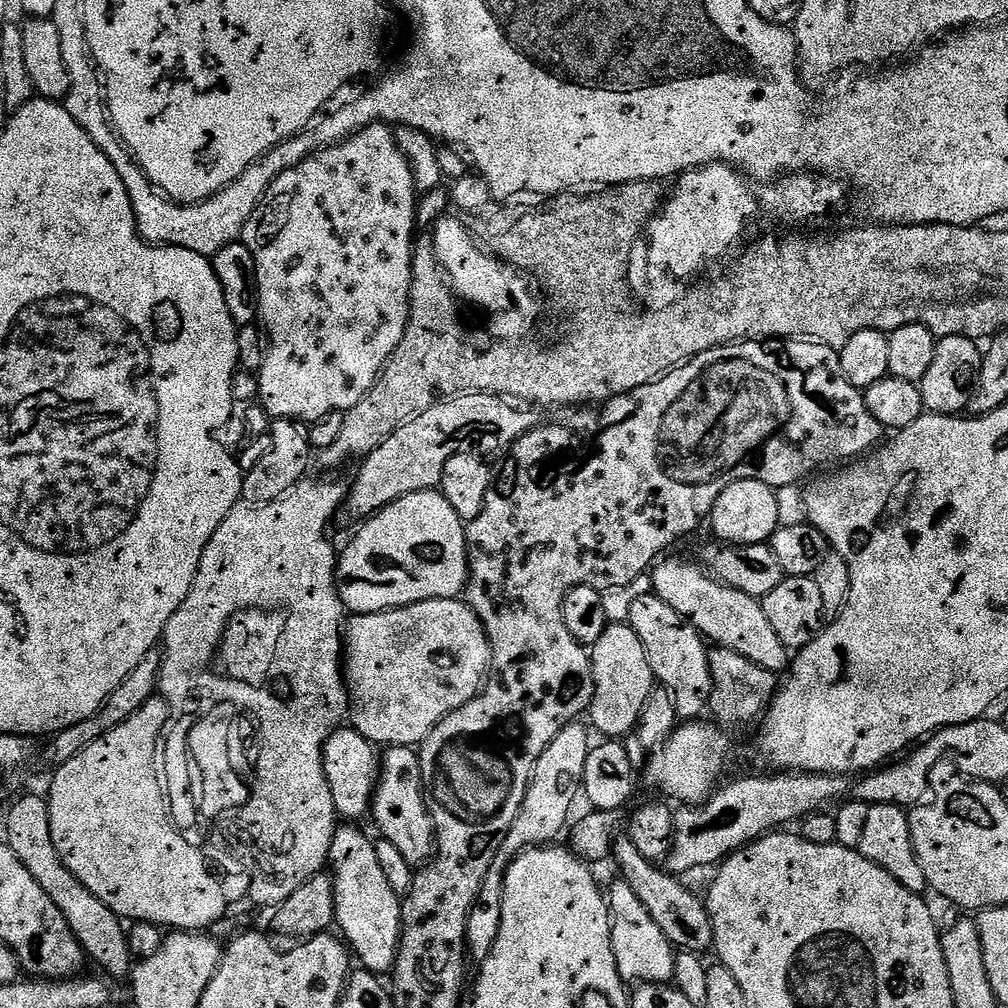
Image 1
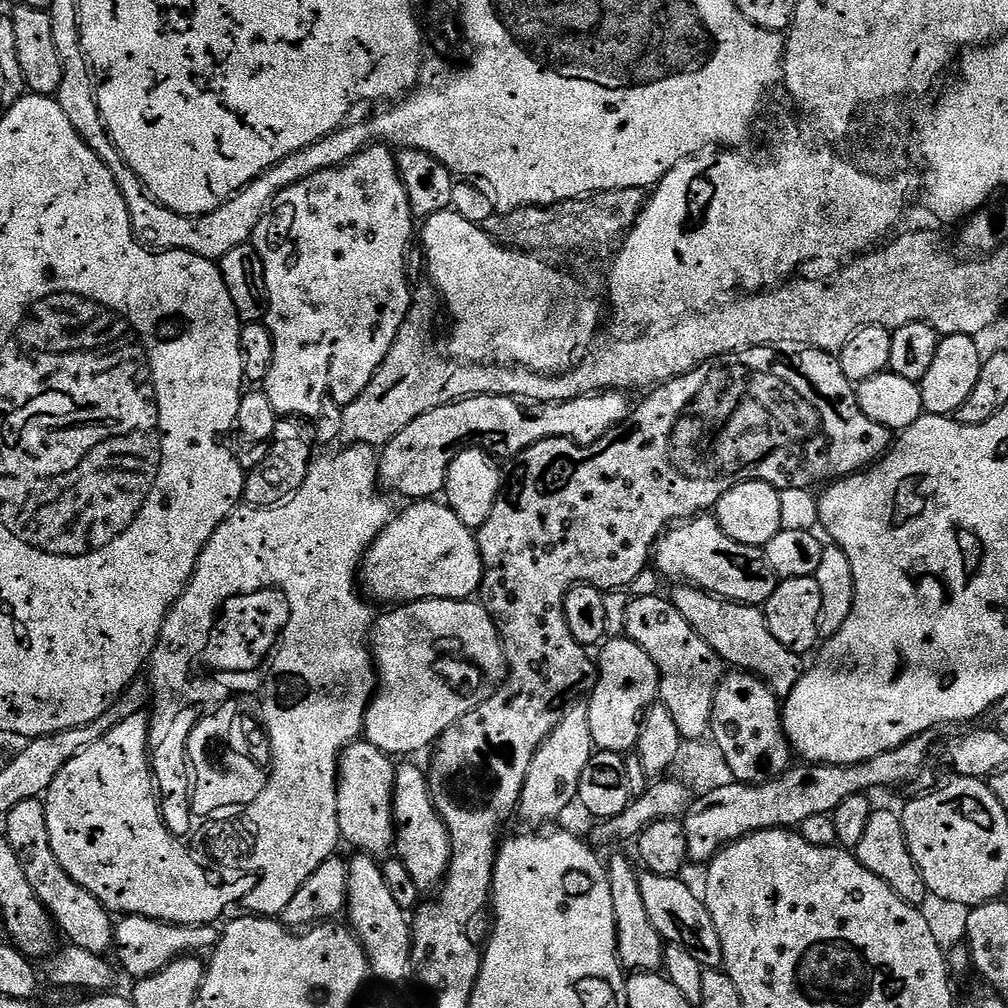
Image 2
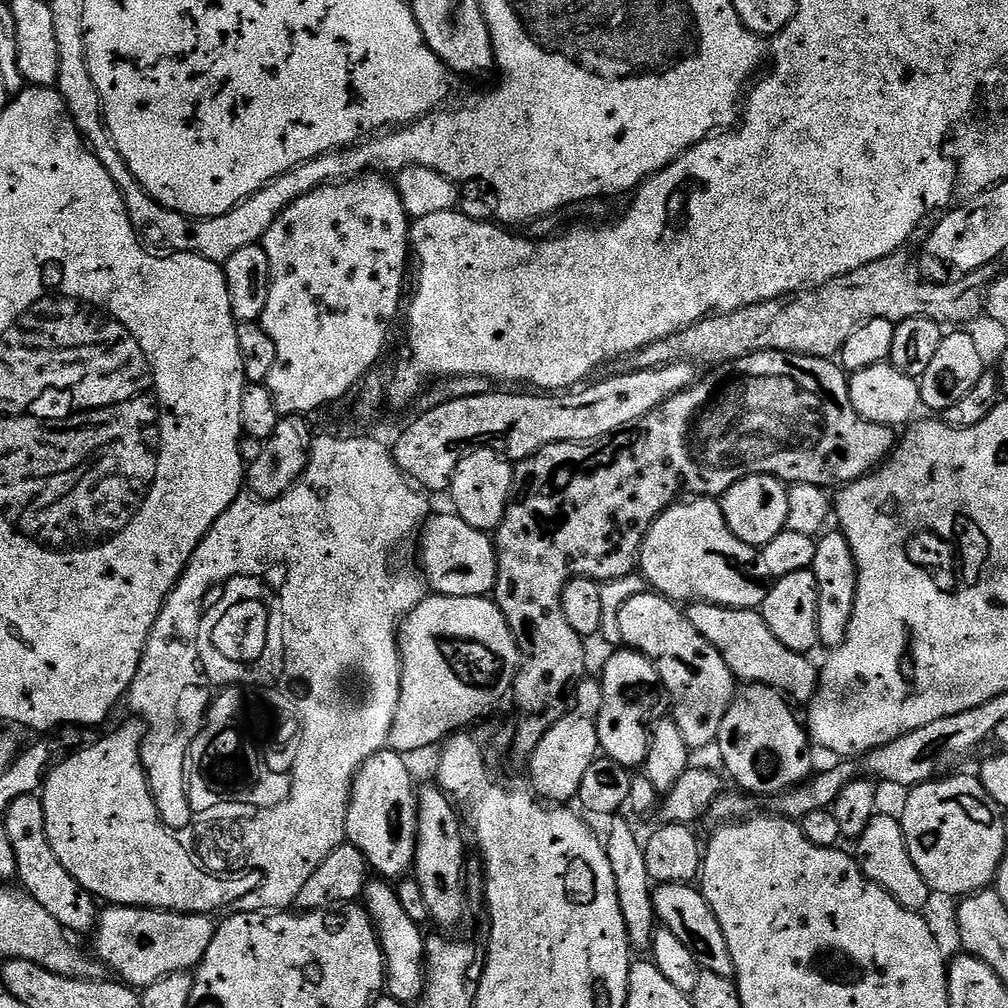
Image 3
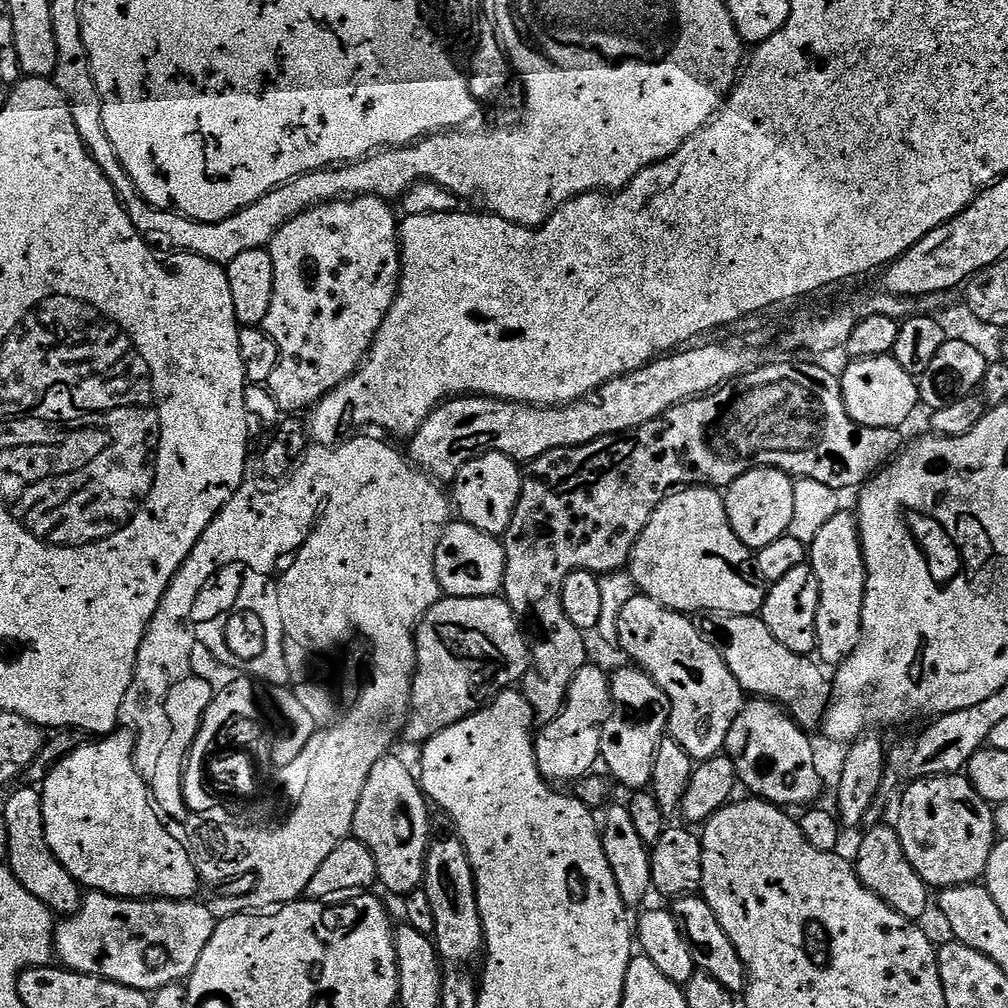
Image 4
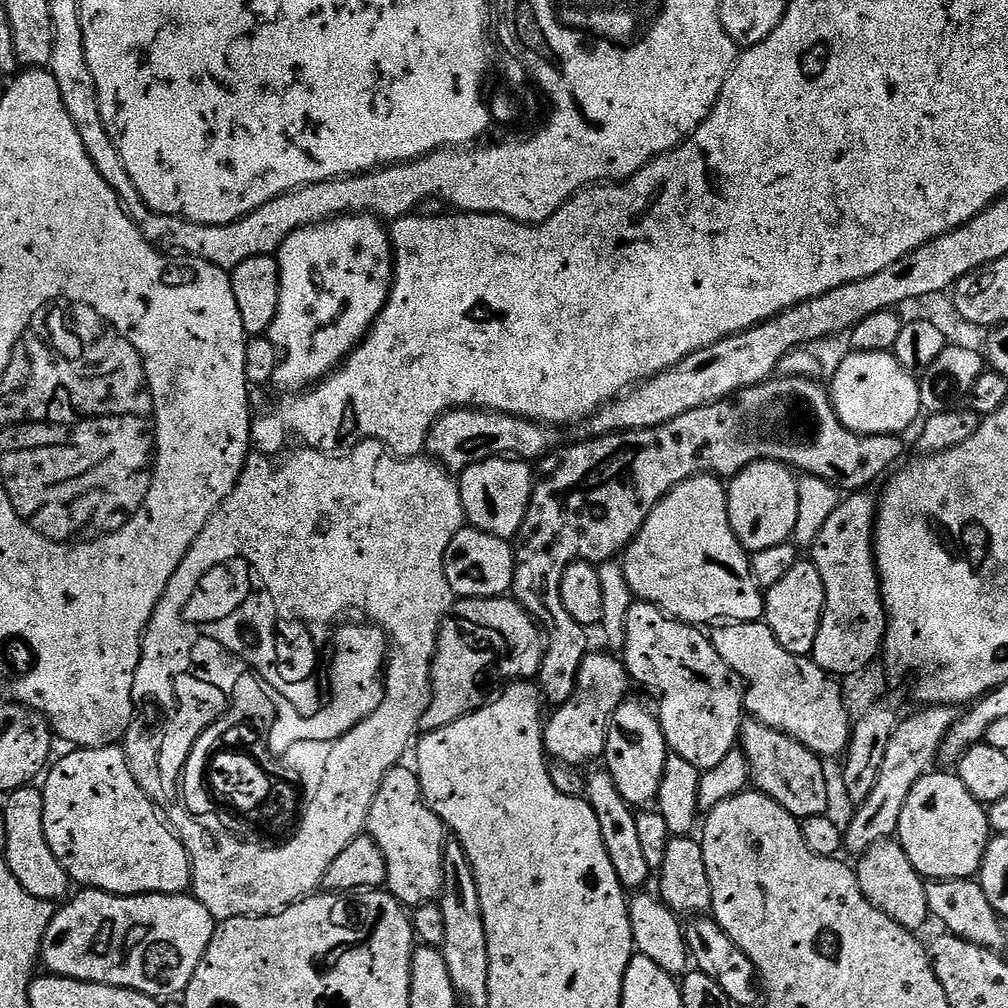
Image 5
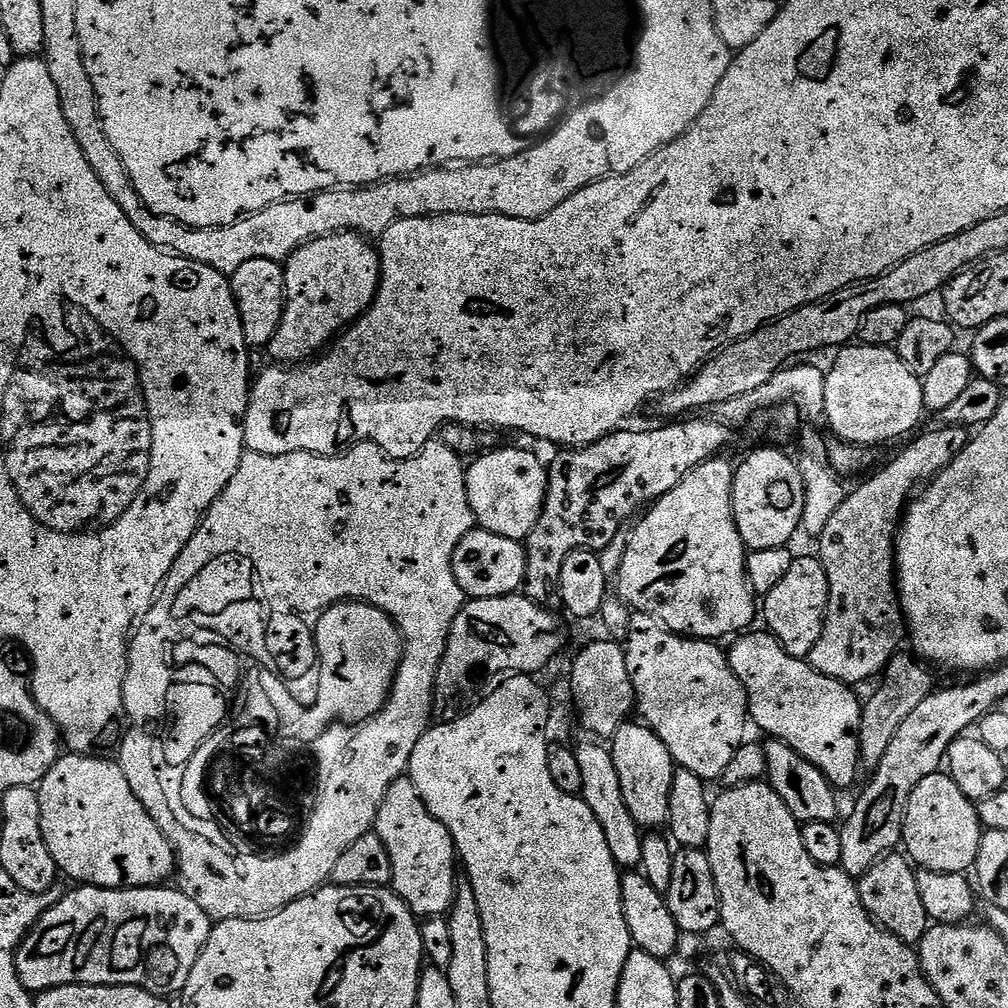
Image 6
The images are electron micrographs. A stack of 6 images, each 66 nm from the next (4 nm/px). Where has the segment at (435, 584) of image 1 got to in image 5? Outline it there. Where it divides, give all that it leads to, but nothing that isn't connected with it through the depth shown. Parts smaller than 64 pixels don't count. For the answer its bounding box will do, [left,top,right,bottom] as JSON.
[444,526,516,598]

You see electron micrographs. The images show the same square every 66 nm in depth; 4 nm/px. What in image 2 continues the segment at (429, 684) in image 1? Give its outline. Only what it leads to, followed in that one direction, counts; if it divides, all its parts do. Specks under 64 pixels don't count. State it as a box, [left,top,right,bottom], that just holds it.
[363,599,506,758]

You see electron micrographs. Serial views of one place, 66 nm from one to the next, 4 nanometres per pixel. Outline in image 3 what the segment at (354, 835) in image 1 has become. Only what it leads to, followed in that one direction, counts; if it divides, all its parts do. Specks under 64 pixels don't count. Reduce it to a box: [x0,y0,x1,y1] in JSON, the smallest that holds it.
[362,878,426,1006]

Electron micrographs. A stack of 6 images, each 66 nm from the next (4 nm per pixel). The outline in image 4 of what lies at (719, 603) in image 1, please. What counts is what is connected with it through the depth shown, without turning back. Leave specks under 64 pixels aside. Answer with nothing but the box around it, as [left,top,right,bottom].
[694,612,832,730]

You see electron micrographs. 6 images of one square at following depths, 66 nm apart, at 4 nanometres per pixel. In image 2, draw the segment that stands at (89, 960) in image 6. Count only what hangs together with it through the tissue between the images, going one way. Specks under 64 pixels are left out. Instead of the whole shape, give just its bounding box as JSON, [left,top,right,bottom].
[114,916,219,978]

